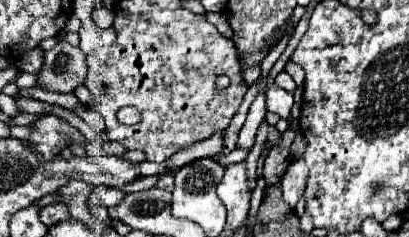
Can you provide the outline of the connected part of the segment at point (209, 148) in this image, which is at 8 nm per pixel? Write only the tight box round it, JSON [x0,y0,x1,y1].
[170,134,222,172]

